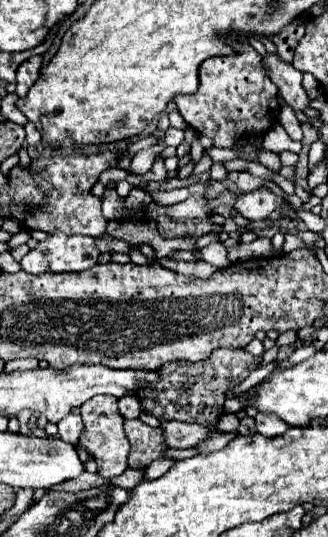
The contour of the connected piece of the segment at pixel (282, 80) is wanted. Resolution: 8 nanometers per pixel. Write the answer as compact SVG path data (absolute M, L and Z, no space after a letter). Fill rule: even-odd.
M266 54L262 62L270 80L278 86L278 96L282 96L288 106L298 112L308 108L310 100L302 88L302 72L298 72L292 64L280 60L278 54Z

